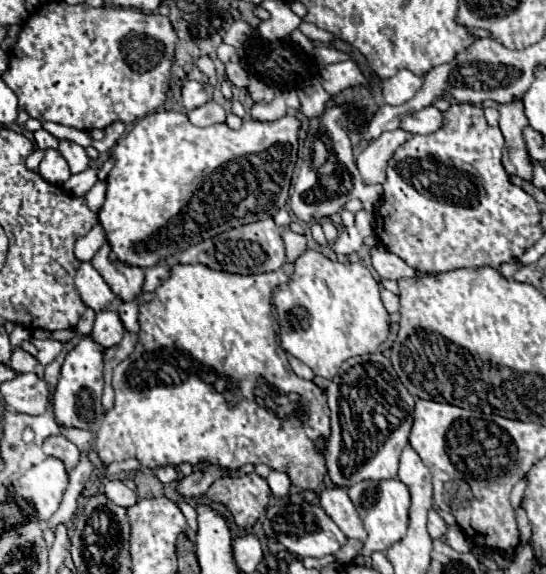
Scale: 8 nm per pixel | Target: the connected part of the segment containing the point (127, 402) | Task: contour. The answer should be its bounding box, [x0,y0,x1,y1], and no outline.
[96,263,330,489]

